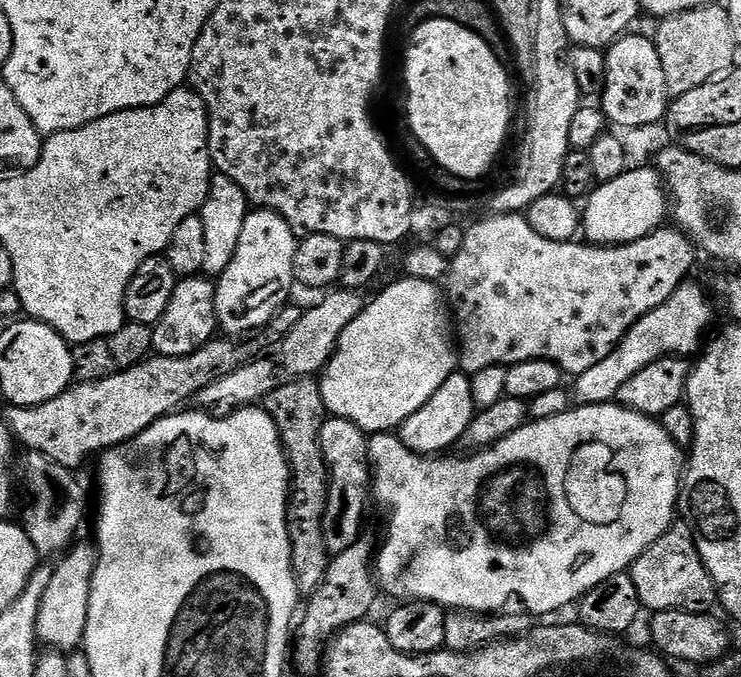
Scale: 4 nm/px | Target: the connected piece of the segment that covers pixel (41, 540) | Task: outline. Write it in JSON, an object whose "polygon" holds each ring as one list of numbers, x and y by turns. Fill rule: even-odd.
{"polygon":[[25,451,23,455,21,460,19,457,15,461,14,476,19,483,20,480,24,483,32,505,24,512,22,527,41,557,55,557,77,539,76,531,79,530,80,523,84,520,84,511,88,508,88,492,73,469,63,468,37,452]]}

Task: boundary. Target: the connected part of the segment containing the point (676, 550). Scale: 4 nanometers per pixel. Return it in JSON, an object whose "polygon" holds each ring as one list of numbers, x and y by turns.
{"polygon":[[686,522,673,523,672,527,658,538,634,563,630,569,634,590,649,613,657,612,703,612,713,611,717,603,716,584,706,570,692,537,692,528]]}

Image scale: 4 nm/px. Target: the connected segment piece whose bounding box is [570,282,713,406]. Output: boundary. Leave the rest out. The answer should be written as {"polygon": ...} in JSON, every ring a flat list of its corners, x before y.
{"polygon":[[692,283,679,284,674,294,670,294,670,298,662,302,662,306,647,312,617,342,614,350,610,350,610,354,602,358,602,362,590,366,590,370,586,370,571,381,573,384,570,384,570,396,577,405,611,404,615,401,618,390,622,390,622,385,634,374,638,374,638,370,644,370,650,362,670,355,677,358,692,358,701,351,709,335,708,327,712,324,713,301,704,300,699,286]]}

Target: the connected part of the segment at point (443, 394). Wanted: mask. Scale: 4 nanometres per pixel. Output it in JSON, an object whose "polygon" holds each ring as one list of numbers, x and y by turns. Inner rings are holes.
{"polygon":[[457,370,450,378,446,378,446,382,442,382,442,386,438,386,438,390,434,390,430,402,426,402,422,410,414,410,414,414,410,414,410,418,400,424,398,435,401,442,417,456,432,458,457,447,462,434,466,432,466,426,470,426,477,411,472,398,471,379]]}

